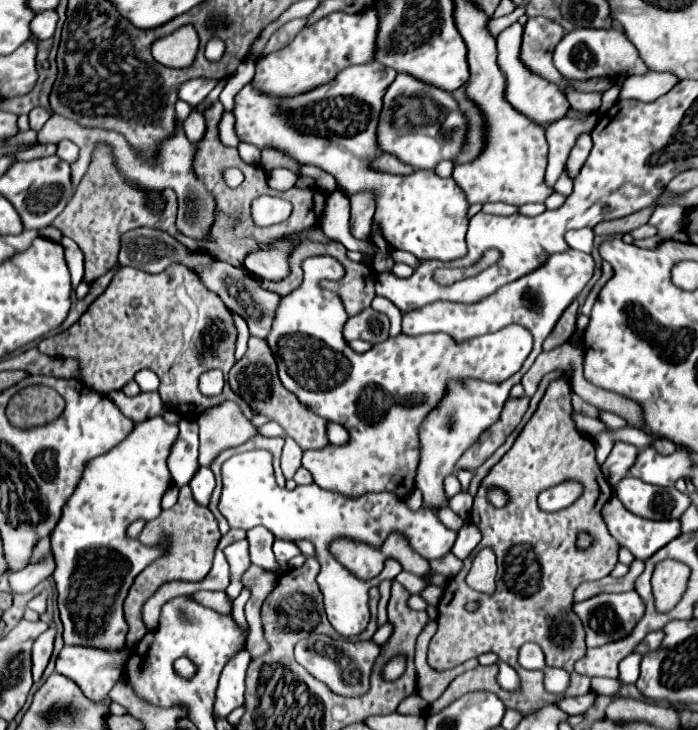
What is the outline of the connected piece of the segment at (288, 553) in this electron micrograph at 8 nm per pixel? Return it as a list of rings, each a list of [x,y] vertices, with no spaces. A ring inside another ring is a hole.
[[[276,540],[274,542],[274,556],[276,556],[276,564],[278,564],[278,576],[284,574],[290,566],[288,560],[302,554],[300,548],[294,542],[286,542],[286,540]]]

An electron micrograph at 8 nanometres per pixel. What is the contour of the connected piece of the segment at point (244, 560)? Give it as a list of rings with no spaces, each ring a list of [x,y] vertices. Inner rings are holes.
[[[244,540],[226,546],[224,554],[228,558],[230,572],[234,572],[234,574],[246,574],[246,572],[242,572],[242,564],[248,564],[248,544]]]

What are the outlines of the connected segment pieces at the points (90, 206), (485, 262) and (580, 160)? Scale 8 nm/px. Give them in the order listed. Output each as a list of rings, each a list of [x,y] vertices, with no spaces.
[[[98,150],[94,154],[92,164],[90,164],[86,176],[82,178],[82,184],[78,186],[74,198],[68,202],[64,212],[52,222],[52,226],[56,226],[64,236],[72,238],[80,246],[80,250],[84,252],[86,268],[100,268],[100,272],[106,272],[112,266],[116,266],[122,234],[132,230],[132,228],[140,228],[140,226],[160,228],[160,230],[168,232],[172,238],[176,238],[178,242],[182,242],[190,250],[202,248],[198,242],[194,242],[186,236],[180,236],[180,232],[174,226],[174,220],[176,220],[176,194],[174,194],[174,190],[170,190],[170,188],[164,190],[164,198],[166,198],[164,212],[160,216],[150,214],[148,208],[144,206],[144,190],[140,186],[128,184],[116,172],[108,152]]]
[[[492,248],[492,250],[488,250],[472,268],[468,268],[468,270],[462,270],[464,272],[464,278],[466,276],[472,276],[472,274],[476,274],[476,272],[480,272],[480,270],[484,270],[484,268],[488,268],[488,266],[492,266],[492,264],[496,264],[498,260],[500,260],[500,250],[496,250],[496,248]]]
[[[584,132],[584,134],[576,140],[576,146],[572,148],[570,158],[568,158],[568,166],[566,166],[566,168],[568,168],[568,174],[570,174],[572,178],[578,176],[578,172],[580,172],[580,168],[584,166],[590,150],[592,150],[592,138],[590,138],[590,132]]]

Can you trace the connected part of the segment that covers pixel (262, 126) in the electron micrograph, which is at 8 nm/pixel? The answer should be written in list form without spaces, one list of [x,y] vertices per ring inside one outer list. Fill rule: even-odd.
[[[380,62],[374,64],[362,64],[362,66],[348,66],[332,84],[326,84],[324,88],[316,88],[316,92],[308,92],[308,96],[296,96],[296,100],[274,100],[268,98],[260,92],[256,92],[250,84],[240,90],[236,96],[234,104],[234,116],[236,116],[236,132],[242,142],[250,144],[260,144],[266,142],[272,136],[272,144],[284,152],[288,152],[292,158],[304,162],[304,164],[314,164],[330,172],[338,188],[346,194],[358,194],[358,192],[372,192],[376,200],[376,216],[378,224],[388,240],[388,244],[396,250],[404,250],[414,254],[418,260],[456,260],[462,258],[466,250],[466,210],[468,202],[464,200],[464,194],[460,188],[454,184],[452,178],[440,178],[434,170],[416,170],[410,176],[396,176],[388,172],[380,172],[372,168],[374,156],[382,154],[378,142],[376,142],[376,130],[380,122],[380,112],[382,112],[382,98],[388,90],[388,86],[394,82],[398,76],[396,70],[386,68]]]

